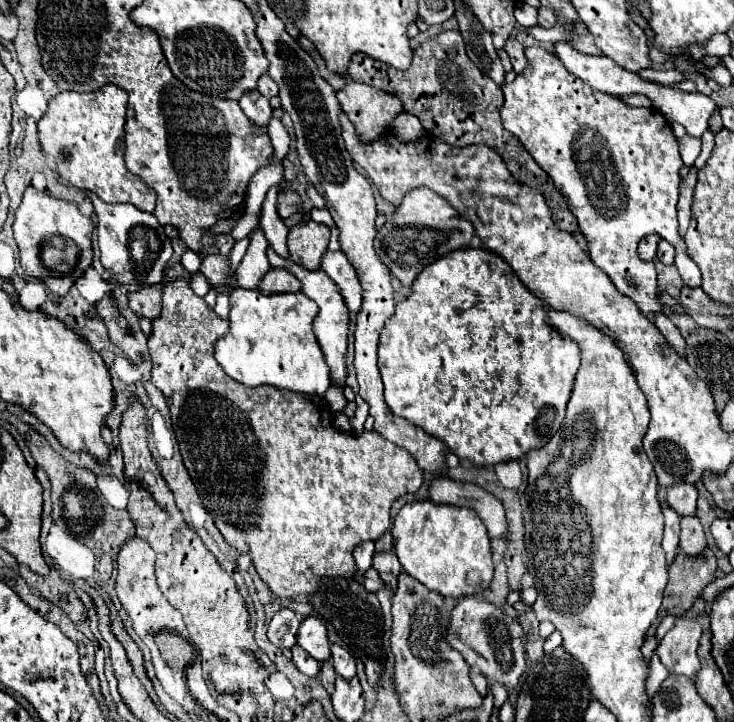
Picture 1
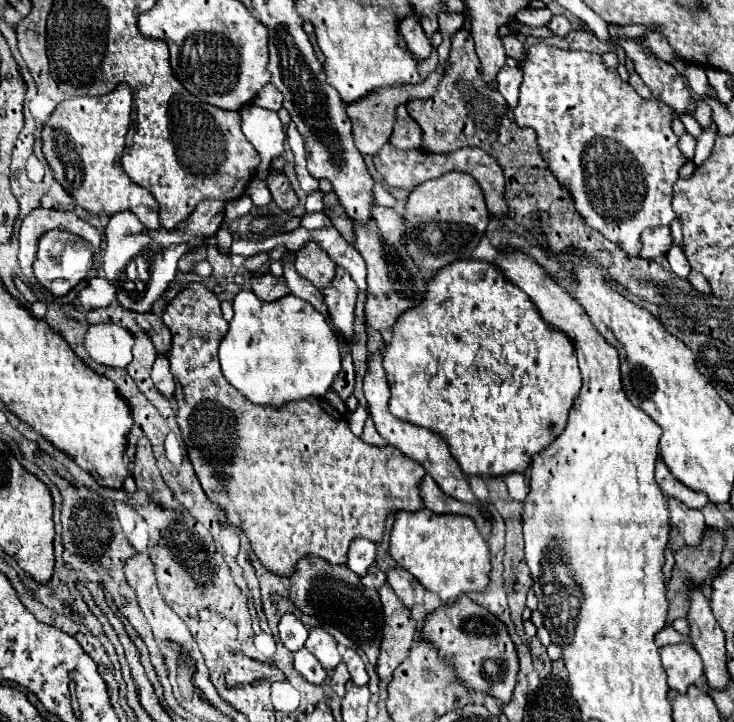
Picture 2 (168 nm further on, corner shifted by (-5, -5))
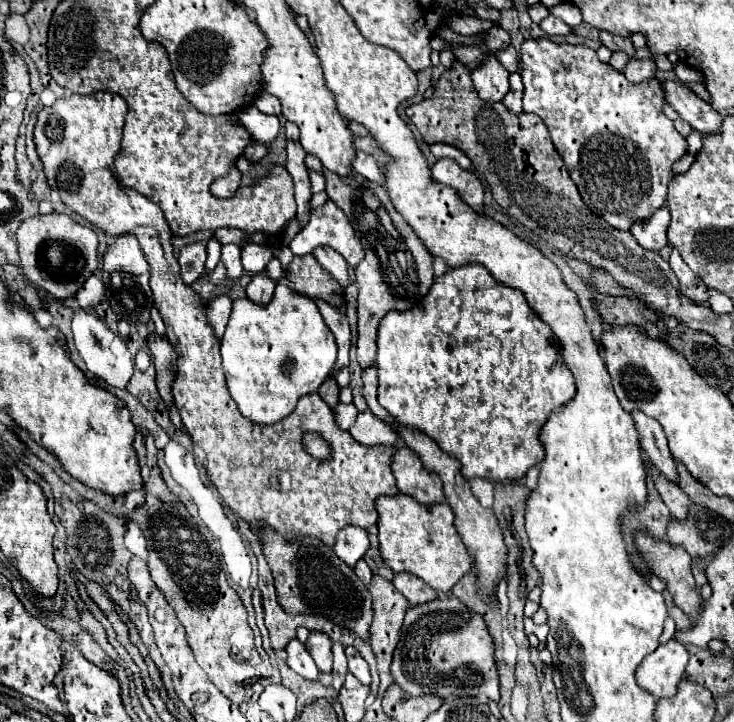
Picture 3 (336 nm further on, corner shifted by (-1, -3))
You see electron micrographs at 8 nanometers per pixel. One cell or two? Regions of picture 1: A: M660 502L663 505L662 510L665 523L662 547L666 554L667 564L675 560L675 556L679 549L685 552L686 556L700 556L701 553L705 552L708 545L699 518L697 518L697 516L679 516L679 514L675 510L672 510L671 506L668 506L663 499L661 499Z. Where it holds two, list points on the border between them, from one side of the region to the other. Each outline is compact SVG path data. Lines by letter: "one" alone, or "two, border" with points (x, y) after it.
A: two, border (680, 516), (679, 542), (677, 546), (679, 548)

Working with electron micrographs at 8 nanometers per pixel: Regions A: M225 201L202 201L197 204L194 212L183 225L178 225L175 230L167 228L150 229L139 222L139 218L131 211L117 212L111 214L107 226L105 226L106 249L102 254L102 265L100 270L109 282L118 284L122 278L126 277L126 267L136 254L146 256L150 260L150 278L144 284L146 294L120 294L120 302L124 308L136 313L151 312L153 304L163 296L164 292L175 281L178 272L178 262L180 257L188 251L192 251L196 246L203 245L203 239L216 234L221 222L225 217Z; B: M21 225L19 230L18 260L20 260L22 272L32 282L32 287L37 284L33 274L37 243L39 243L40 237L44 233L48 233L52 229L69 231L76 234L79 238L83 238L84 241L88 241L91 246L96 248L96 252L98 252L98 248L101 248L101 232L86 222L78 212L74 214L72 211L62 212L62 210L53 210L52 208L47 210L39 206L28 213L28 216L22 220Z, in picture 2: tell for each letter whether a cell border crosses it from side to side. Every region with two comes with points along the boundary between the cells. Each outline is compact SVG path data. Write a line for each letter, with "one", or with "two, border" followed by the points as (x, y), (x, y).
A: one
B: one

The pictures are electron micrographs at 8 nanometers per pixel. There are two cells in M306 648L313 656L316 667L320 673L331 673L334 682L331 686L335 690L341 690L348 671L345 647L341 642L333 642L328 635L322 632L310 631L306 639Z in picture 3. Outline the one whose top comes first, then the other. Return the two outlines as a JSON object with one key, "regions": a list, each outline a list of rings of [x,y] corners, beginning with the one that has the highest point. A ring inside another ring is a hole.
{"regions":[[[[310,631],[306,639],[306,648],[313,656],[320,673],[331,673],[333,667],[332,639],[322,632]]],[[[333,642],[332,653],[333,667],[331,670],[331,675],[334,678],[334,682],[331,686],[333,686],[335,690],[339,691],[344,685],[346,673],[349,673],[345,647],[342,645],[341,642]]]]}

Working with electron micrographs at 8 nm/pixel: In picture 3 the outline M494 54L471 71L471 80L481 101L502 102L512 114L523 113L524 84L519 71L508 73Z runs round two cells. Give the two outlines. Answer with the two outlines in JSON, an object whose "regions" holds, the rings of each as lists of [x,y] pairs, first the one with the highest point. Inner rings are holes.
{"regions":[[[[489,54],[478,68],[471,71],[471,80],[481,101],[501,102],[510,91],[510,73],[496,58]]],[[[519,71],[510,73],[509,76],[510,91],[504,96],[501,101],[505,108],[508,109],[512,114],[523,113],[523,92],[524,84],[522,83],[522,77]]]]}

